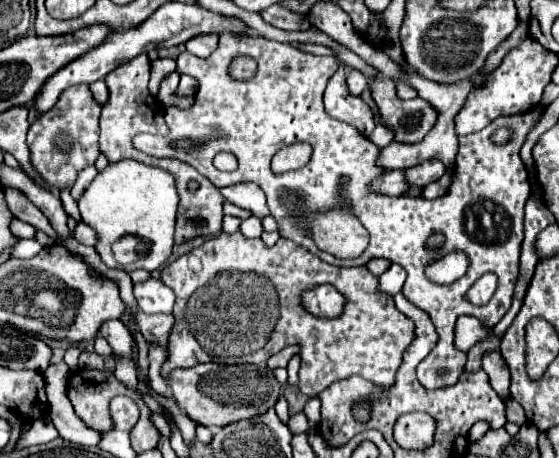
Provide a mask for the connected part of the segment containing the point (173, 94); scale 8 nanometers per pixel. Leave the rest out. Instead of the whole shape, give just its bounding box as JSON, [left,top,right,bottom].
[158,72,194,108]

